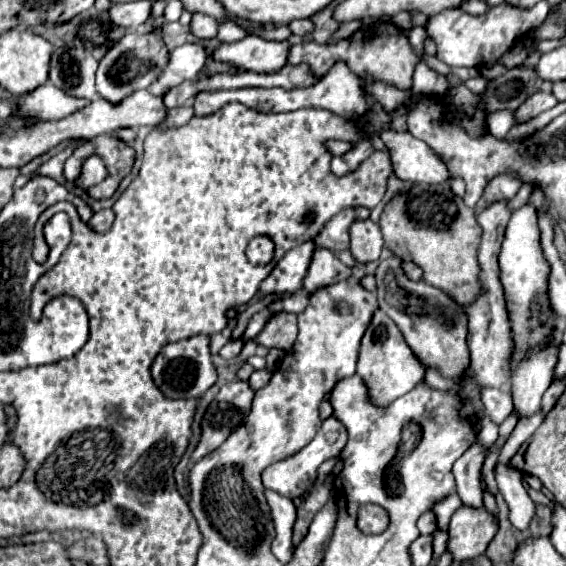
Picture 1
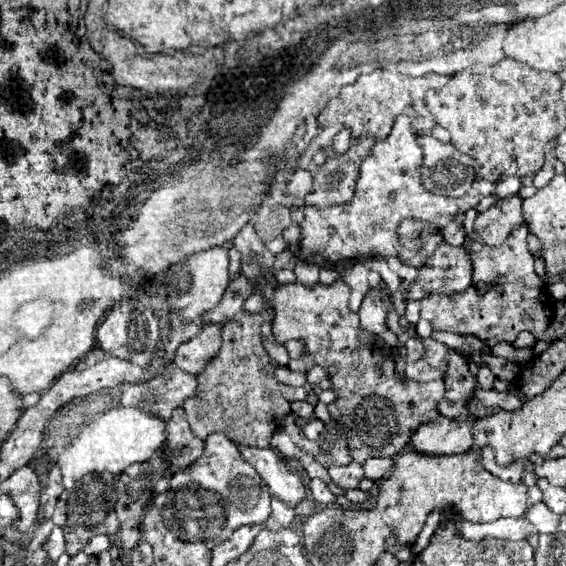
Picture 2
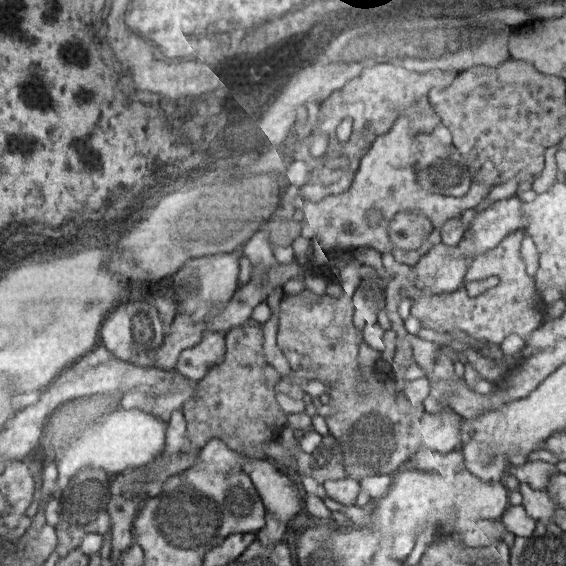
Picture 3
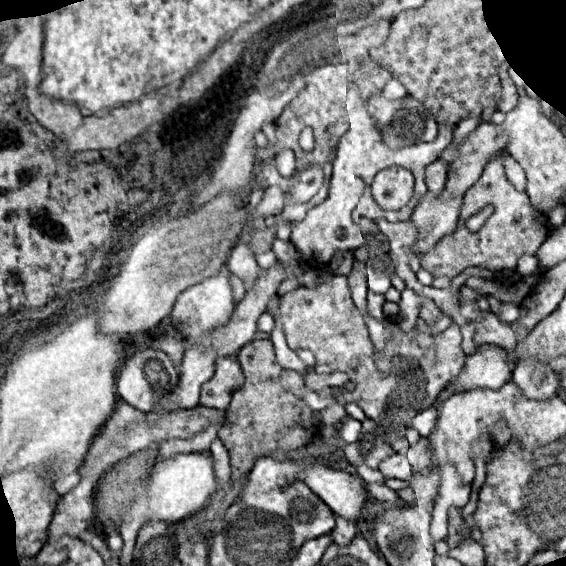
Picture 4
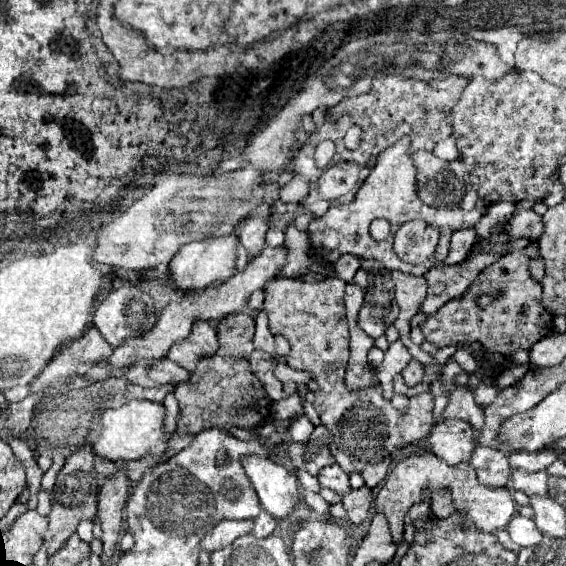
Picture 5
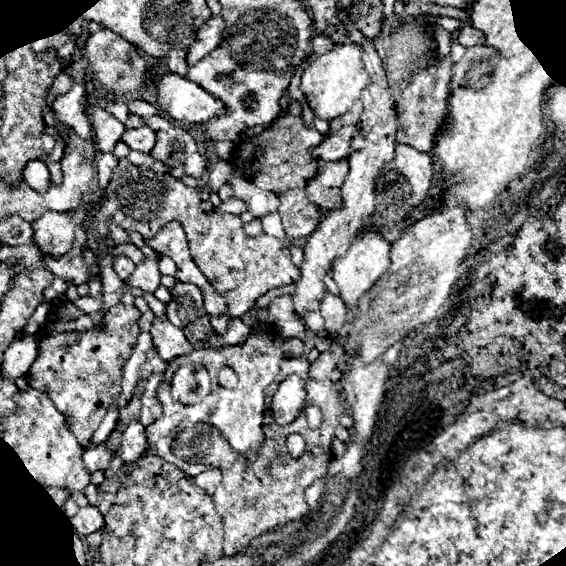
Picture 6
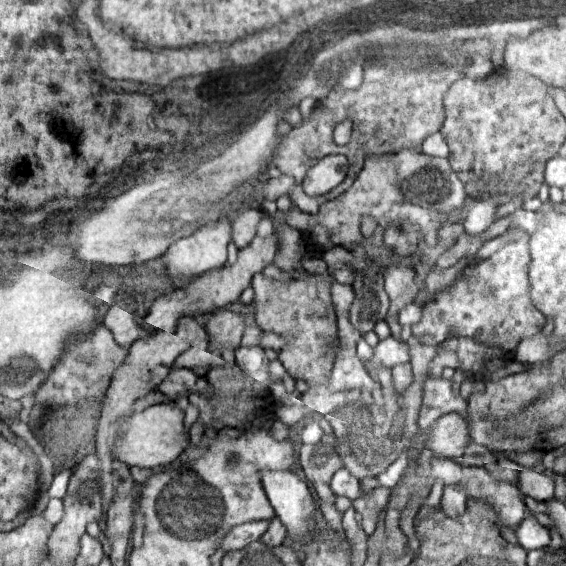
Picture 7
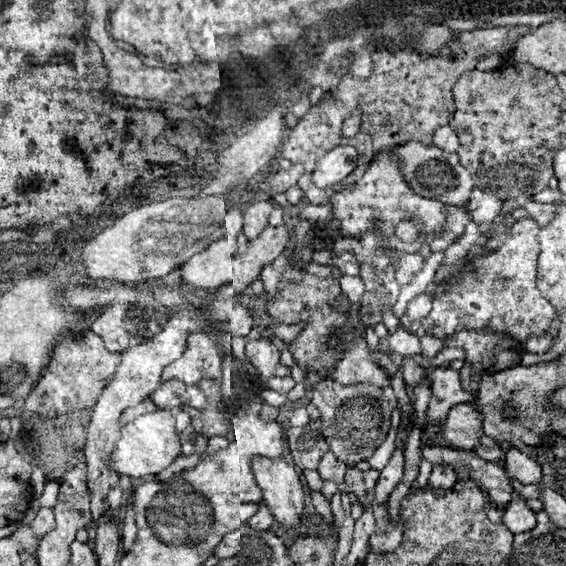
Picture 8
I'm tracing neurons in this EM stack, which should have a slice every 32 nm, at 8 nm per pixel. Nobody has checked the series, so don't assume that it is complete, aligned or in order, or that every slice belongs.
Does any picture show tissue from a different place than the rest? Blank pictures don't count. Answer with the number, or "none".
1

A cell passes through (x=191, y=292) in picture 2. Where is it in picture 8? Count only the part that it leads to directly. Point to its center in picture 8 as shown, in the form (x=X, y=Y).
(x=217, y=264)

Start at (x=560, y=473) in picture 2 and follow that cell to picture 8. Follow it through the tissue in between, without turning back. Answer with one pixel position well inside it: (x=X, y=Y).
(x=522, y=468)

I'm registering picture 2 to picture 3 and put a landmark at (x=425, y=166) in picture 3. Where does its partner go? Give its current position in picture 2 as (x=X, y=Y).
(x=425, y=169)

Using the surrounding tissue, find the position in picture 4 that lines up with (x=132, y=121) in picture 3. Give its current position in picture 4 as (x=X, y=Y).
(x=82, y=182)

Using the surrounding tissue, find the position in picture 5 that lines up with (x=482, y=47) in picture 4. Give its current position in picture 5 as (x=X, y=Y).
(x=545, y=136)

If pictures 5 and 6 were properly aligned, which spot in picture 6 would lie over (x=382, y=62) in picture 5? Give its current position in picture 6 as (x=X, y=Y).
(x=308, y=524)

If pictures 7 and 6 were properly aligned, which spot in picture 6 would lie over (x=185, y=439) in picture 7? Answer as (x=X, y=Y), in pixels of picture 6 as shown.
(x=301, y=97)

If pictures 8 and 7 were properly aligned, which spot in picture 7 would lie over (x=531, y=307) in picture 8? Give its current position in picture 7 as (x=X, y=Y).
(x=521, y=315)

